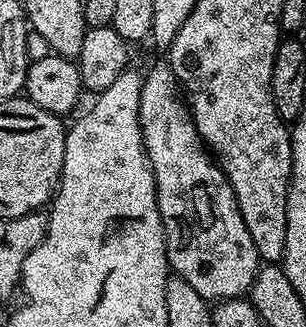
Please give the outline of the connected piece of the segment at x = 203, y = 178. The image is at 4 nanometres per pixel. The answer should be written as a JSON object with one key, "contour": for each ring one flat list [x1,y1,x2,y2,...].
{"contour":[[167,63,153,65,144,74,139,123,157,188,170,270,187,279,207,302,244,298,259,268,255,243,247,223,243,223,235,191,199,135,181,84]]}

